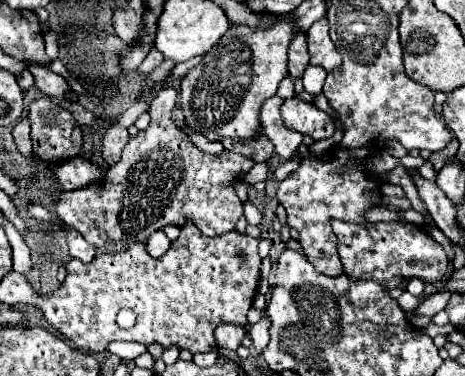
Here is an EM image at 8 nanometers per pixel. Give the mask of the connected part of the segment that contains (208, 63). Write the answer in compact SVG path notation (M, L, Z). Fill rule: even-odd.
M287 22L273 24L271 28L247 28L231 24L227 36L219 40L211 52L205 54L203 62L199 62L187 76L181 80L181 110L185 116L185 124L197 132L207 136L211 142L219 142L223 136L237 136L241 140L249 140L261 136L259 112L267 98L275 96L279 82L289 74L287 72L287 48L291 42L291 26Z

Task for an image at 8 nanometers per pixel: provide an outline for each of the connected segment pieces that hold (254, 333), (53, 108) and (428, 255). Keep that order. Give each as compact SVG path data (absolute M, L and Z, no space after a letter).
M267 316L263 320L259 320L257 324L253 324L253 328L249 330L249 336L253 340L253 346L257 352L263 352L267 342L269 342L269 332L267 332Z
M39 98L29 104L31 140L35 156L55 160L77 156L83 146L81 128L73 114L49 98Z
M333 220L331 224L339 240L339 256L343 260L347 276L377 278L381 280L381 284L393 290L403 286L403 278L409 280L413 276L435 282L437 278L443 278L449 268L449 258L443 246L429 234L421 232L421 226L403 222L377 222L371 228L359 228L357 224L347 224L341 220Z

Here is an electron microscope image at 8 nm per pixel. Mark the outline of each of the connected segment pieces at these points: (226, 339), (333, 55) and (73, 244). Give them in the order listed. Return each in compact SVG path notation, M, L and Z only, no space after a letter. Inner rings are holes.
M221 324L215 330L215 340L219 348L225 350L237 350L241 346L241 338L243 338L245 330L237 324Z
M325 16L323 20L317 20L307 30L307 44L309 44L309 56L311 56L313 66L321 66L327 72L333 72L339 68L341 54L329 38L329 24Z
M69 230L67 234L67 244L69 244L69 254L73 258L79 258L83 262L91 262L93 256L95 256L95 246L89 244L87 240L83 240L83 236L79 236L79 232L75 230Z

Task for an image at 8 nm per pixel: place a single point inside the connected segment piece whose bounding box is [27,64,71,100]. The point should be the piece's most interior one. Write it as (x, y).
(52, 84)

